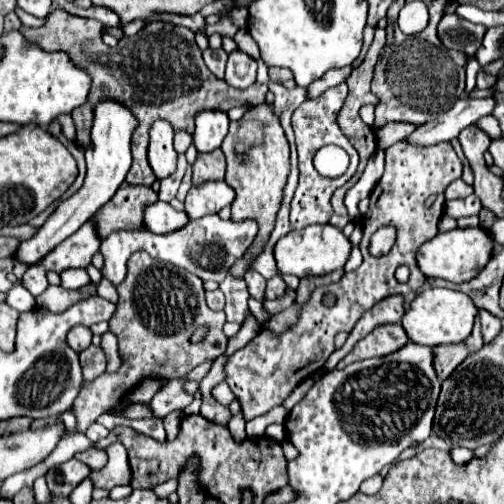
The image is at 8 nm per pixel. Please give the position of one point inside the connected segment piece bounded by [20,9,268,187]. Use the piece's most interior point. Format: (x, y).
(170, 81)

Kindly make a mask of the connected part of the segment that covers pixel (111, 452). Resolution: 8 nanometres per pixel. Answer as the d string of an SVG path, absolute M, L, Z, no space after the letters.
M112 443L108 449L108 463L100 471L92 471L90 479L94 481L94 487L112 489L116 485L128 485L132 479L132 471L128 465L128 455L124 445Z

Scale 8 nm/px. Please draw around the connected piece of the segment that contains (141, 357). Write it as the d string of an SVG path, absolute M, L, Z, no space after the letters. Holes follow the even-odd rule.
M144 251L134 253L128 259L126 279L118 285L120 299L116 303L116 313L108 321L110 331L118 337L118 353L120 353L122 365L116 373L102 373L100 377L96 377L96 381L84 381L72 406L72 412L77 419L77 433L84 433L88 429L88 425L92 425L96 421L98 415L102 415L110 407L118 405L124 399L124 395L130 393L140 383L140 379L150 377L150 375L166 377L166 379L180 379L180 377L186 377L200 363L204 363L208 359L216 359L216 357L224 355L224 351L226 351L228 337L222 331L222 327L226 323L226 315L222 311L220 313L212 311L206 305L202 281L184 269L154 269L160 265L164 265L164 263L148 257L148 253L144 253ZM200 325L208 325L208 333L204 335L204 341L192 343L190 337Z

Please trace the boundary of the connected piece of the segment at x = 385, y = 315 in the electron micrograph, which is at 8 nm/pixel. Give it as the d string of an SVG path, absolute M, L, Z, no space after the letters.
M392 295L392 297L386 297L386 299L378 301L378 303L376 303L368 313L364 313L362 319L356 323L356 327L354 327L352 335L346 339L344 347L338 349L338 351L334 351L334 353L330 355L330 359L326 361L324 369L332 371L332 369L338 365L338 361L340 361L344 355L348 355L348 353L352 351L352 347L354 347L362 337L366 337L374 327L384 324L400 323L402 317L404 317L404 297L402 297L402 295Z

